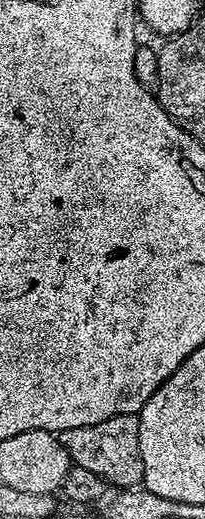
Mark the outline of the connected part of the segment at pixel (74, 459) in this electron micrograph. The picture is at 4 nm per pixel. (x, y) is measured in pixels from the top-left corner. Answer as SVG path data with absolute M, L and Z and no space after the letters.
M135 414L111 416L99 424L83 428L67 428L59 434L69 461L87 472L95 472L113 488L137 488L144 483L143 456L139 456L139 420Z

